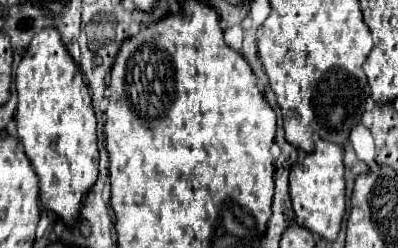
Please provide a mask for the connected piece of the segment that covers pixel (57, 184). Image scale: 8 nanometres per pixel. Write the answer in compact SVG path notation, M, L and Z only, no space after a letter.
M42 29L16 71L16 129L38 179L40 203L66 225L74 225L88 191L98 179L96 115L84 75L62 45L56 29Z

